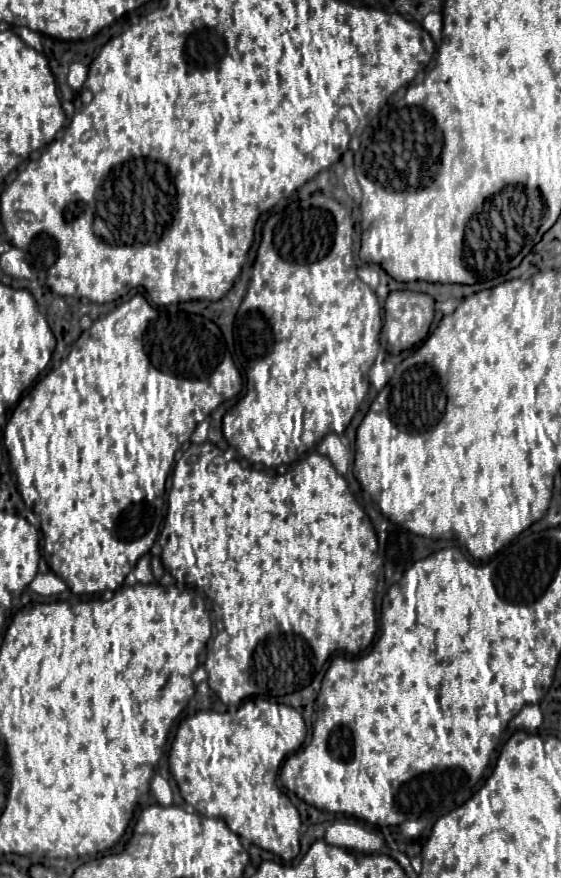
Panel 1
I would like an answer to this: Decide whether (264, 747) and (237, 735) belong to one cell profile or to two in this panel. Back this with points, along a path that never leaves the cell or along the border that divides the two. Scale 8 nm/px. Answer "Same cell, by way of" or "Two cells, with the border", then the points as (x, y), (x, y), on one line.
Same cell, by way of (251, 735)

